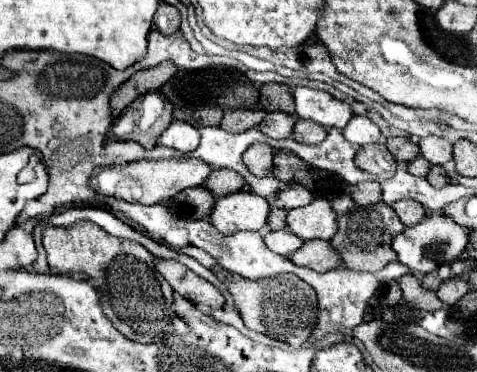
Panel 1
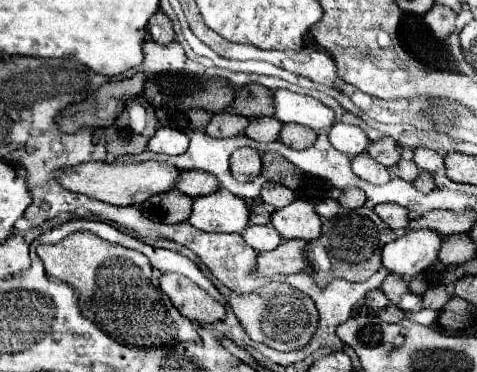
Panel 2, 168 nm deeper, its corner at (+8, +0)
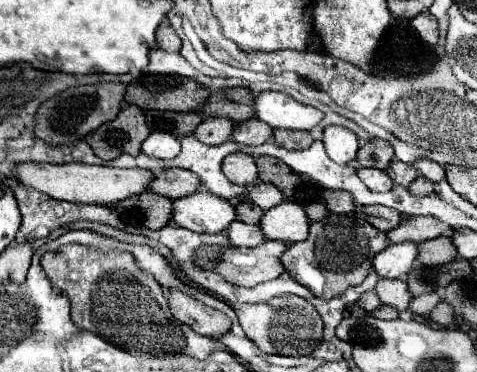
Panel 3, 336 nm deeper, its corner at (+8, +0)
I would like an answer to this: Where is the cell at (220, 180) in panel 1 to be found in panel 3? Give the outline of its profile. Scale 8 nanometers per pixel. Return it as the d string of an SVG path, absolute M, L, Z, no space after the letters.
M168 168L154 174L154 178L148 184L148 190L160 196L166 196L170 200L176 200L196 192L198 186L200 186L200 180L194 172L188 172L182 168Z

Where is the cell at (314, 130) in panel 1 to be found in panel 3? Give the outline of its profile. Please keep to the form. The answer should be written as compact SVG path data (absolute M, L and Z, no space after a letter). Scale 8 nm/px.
M274 130L274 142L276 142L276 146L286 148L286 150L304 150L314 142L314 138L310 132Z

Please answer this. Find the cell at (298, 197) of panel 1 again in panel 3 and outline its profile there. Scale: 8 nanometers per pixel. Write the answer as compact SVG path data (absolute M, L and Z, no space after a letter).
M256 182L254 188L248 192L248 198L262 210L270 210L272 206L278 206L282 202L280 190L268 182Z

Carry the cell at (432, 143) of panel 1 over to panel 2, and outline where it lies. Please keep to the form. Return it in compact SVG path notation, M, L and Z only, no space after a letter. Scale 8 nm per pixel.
M424 146L414 150L414 162L418 164L420 170L426 170L430 174L436 174L436 170L444 168L444 158L438 152L434 152L430 148L424 148Z

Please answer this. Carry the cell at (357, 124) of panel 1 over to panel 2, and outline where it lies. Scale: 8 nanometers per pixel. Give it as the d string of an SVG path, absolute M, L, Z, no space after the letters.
M342 122L332 126L328 138L336 150L340 150L348 156L356 156L360 152L366 152L366 148L370 144L370 140L362 128L352 126L352 124L342 124Z

